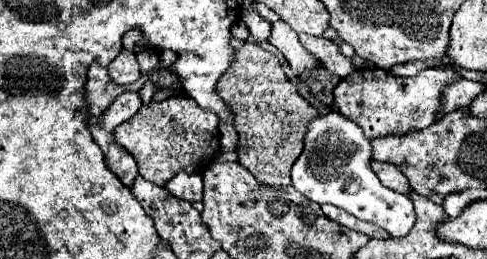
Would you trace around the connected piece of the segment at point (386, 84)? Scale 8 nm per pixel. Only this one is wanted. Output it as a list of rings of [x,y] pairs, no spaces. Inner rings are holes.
[[[447,65],[425,69],[415,77],[397,77],[383,69],[357,69],[349,77],[341,79],[333,89],[333,107],[353,119],[365,135],[369,135],[369,139],[401,135],[409,129],[429,127],[441,109],[441,95],[445,87],[457,83],[459,79],[461,73]]]

